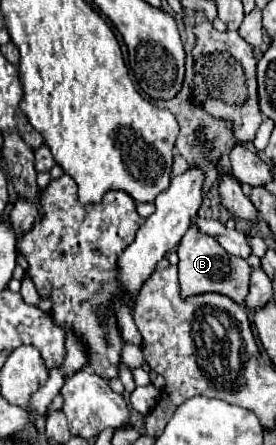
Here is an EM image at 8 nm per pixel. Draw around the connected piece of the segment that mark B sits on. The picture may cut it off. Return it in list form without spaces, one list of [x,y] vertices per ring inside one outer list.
[[[195,226],[187,230],[183,240],[177,248],[179,254],[179,284],[181,284],[181,298],[205,294],[205,292],[217,292],[223,296],[229,296],[237,304],[245,304],[245,296],[249,290],[249,274],[251,266],[239,258],[229,256],[211,236],[201,234]]]

